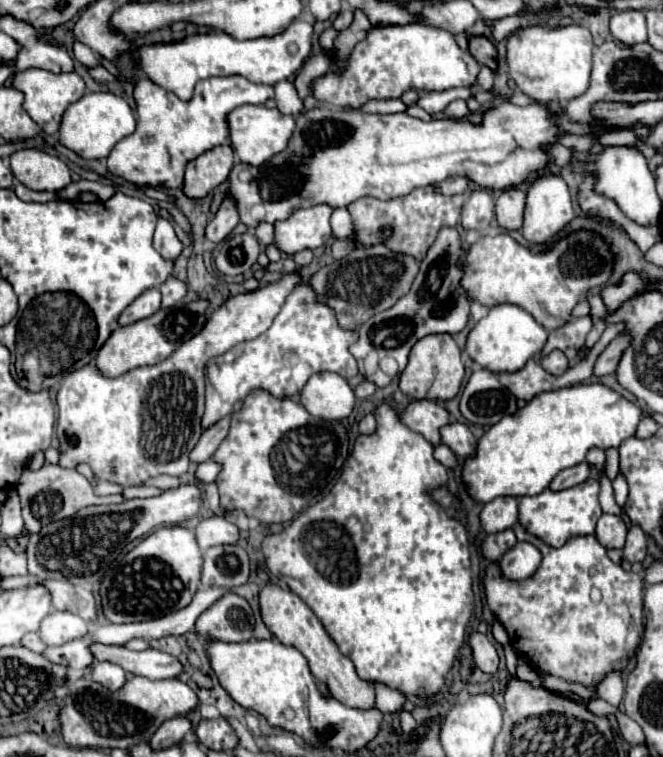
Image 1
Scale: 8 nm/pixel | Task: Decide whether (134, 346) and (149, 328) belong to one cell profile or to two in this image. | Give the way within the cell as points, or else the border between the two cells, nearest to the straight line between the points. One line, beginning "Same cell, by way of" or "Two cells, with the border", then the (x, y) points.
Same cell, by way of (139, 347)

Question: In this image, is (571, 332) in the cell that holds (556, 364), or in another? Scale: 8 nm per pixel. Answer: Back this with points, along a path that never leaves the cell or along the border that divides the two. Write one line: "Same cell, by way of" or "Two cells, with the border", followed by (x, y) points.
Two cells, with the border (540, 355), (546, 356), (547, 354), (553, 352), (553, 350), (560, 350), (563, 354), (565, 354), (565, 356), (570, 361)

